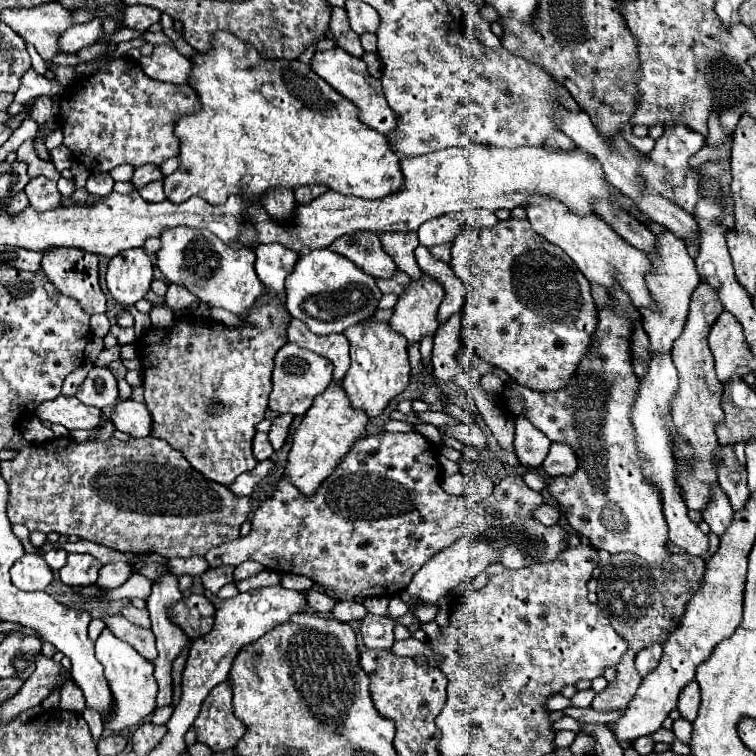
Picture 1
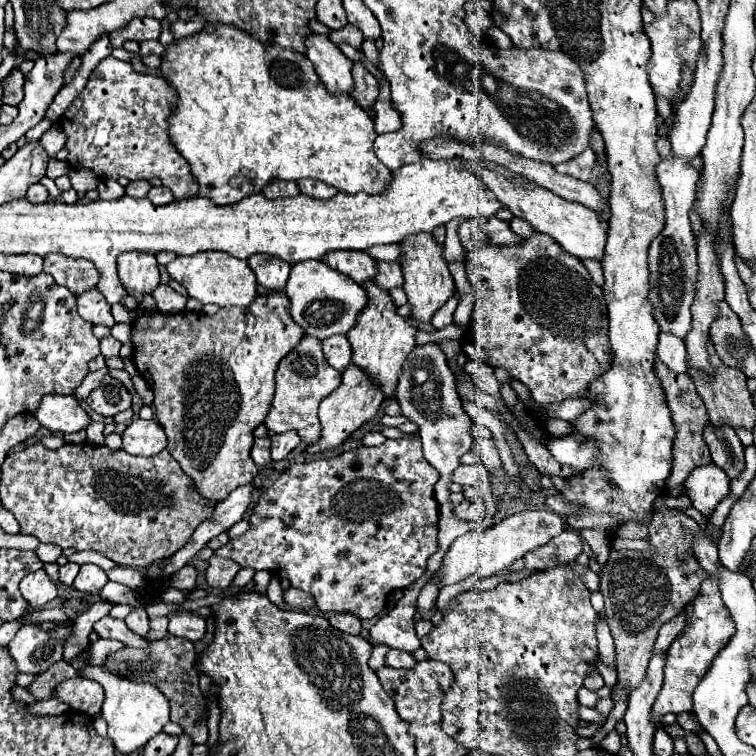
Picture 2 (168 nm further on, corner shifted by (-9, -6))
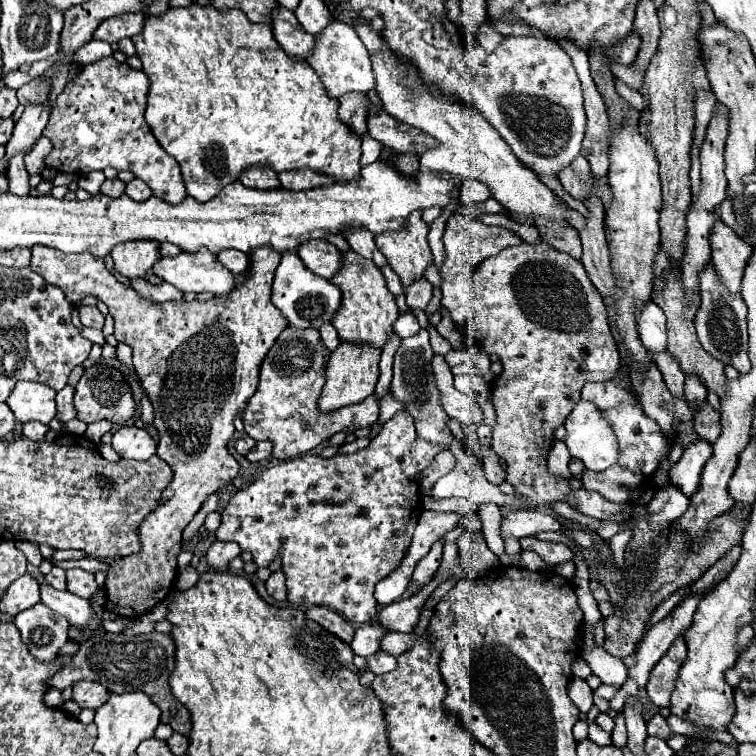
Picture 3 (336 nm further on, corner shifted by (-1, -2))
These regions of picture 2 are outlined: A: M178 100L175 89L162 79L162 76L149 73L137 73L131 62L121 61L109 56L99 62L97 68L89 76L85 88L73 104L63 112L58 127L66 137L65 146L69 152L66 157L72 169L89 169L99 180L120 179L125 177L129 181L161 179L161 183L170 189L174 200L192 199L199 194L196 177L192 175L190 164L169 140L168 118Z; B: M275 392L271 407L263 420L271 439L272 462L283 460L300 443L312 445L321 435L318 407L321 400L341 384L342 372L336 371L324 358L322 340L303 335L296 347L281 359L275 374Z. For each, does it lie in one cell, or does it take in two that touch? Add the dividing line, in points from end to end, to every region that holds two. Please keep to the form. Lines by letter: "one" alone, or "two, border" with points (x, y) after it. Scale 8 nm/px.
A: one
B: two, border (270, 436), (273, 433), (294, 430), (302, 441)

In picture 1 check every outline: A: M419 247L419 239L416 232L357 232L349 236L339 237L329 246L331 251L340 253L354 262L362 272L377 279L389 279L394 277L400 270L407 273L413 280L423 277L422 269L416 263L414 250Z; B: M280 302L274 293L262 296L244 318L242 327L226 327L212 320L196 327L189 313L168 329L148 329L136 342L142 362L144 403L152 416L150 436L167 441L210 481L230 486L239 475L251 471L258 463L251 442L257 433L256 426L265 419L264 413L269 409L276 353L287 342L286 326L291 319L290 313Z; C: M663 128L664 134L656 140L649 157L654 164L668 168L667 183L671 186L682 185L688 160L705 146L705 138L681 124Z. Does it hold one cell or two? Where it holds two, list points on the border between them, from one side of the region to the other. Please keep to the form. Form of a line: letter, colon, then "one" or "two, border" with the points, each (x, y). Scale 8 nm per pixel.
A: two, border (380, 234), (379, 238), (383, 248), (400, 269)
B: one
C: one

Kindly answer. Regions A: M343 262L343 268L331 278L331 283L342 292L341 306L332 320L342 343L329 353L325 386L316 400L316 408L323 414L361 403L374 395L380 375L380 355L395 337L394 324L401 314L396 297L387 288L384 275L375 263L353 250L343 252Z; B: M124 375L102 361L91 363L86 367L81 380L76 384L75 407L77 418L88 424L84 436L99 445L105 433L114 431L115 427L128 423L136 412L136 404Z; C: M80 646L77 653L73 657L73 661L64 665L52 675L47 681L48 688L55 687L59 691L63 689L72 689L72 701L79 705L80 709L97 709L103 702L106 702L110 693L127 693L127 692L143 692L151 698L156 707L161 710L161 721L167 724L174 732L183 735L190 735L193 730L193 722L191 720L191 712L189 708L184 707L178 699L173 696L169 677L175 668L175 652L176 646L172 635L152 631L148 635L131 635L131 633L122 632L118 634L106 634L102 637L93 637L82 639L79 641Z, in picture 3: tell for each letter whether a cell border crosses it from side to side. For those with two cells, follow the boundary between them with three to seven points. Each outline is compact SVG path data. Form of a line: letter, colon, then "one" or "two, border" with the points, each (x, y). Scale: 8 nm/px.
A: two, border (342, 342), (354, 345), (369, 345), (381, 350)
B: two, border (88, 424), (101, 418), (108, 418), (115, 426)
C: two, border (70, 688), (75, 682), (88, 679), (100, 682), (110, 692)

